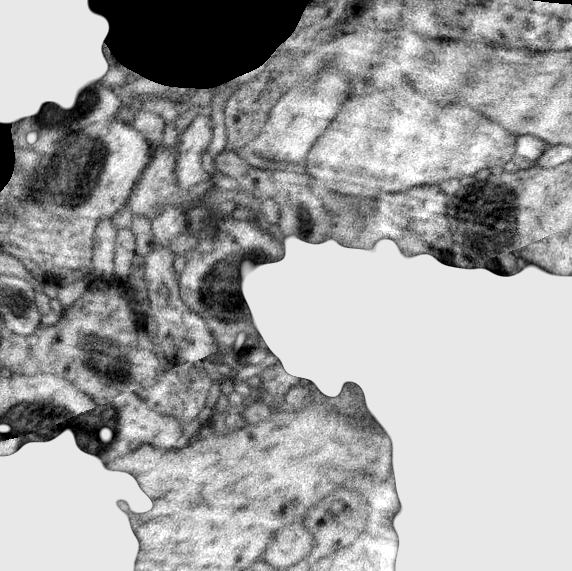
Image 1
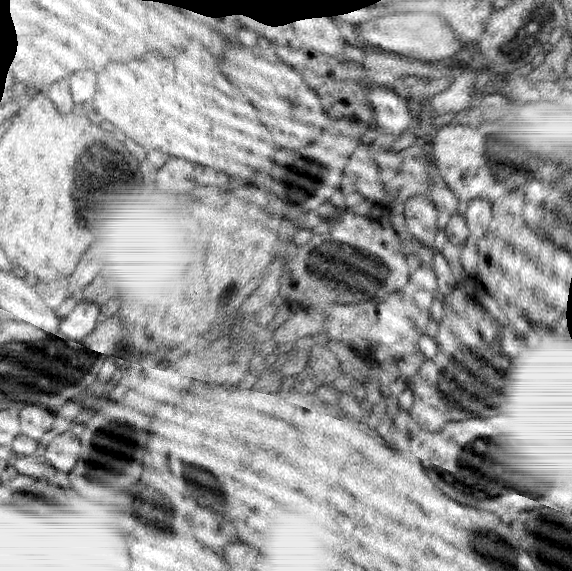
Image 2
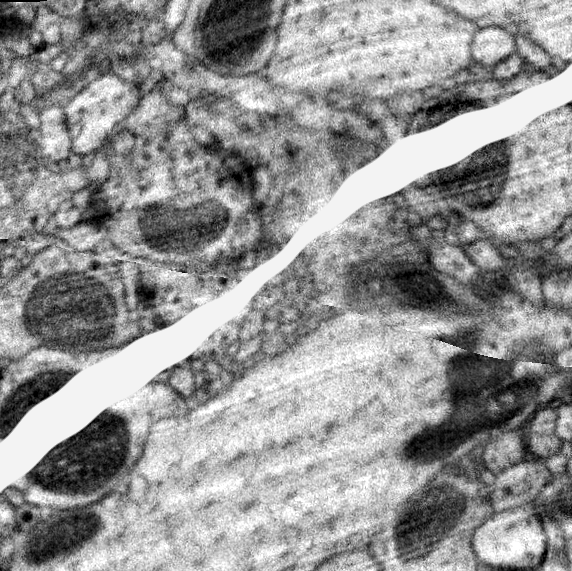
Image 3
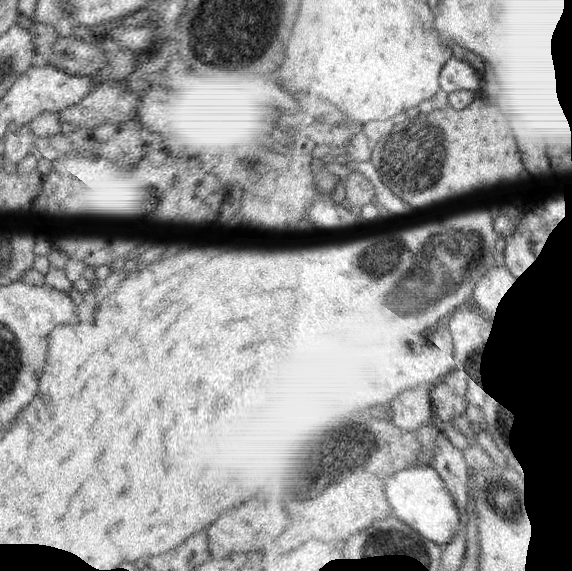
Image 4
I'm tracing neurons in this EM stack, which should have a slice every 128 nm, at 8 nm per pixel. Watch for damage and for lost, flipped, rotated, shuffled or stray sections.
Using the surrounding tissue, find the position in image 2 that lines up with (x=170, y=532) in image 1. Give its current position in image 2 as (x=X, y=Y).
(x=382, y=561)

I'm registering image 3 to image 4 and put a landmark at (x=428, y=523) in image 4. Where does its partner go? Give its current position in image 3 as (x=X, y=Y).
(x=527, y=553)

